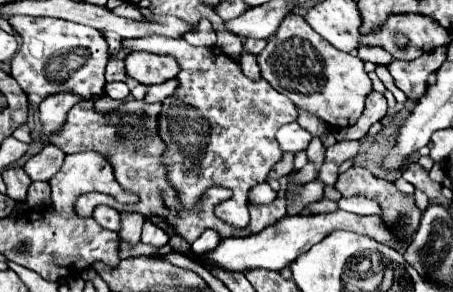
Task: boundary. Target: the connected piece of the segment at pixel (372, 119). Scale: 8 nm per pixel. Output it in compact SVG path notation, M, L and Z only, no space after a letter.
M371 90L371 94L367 94L367 98L365 98L365 110L363 110L361 118L357 120L357 124L349 126L345 130L333 130L333 134L335 134L337 140L343 140L343 138L363 138L371 124L383 120L385 112L387 112L385 96L381 92L377 92L377 90Z

